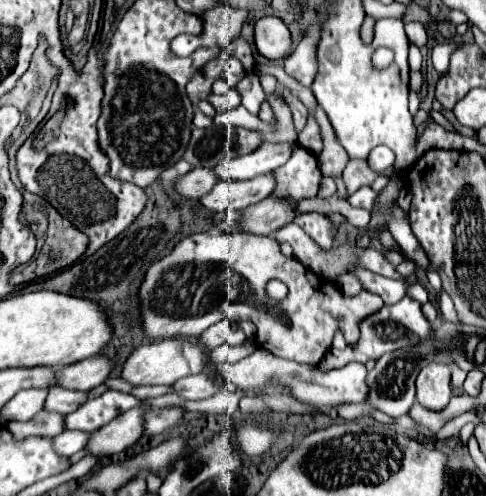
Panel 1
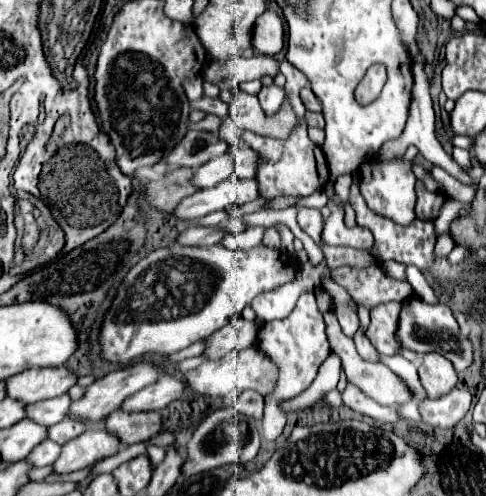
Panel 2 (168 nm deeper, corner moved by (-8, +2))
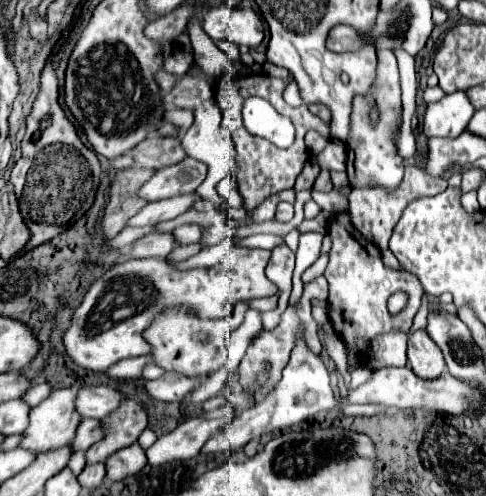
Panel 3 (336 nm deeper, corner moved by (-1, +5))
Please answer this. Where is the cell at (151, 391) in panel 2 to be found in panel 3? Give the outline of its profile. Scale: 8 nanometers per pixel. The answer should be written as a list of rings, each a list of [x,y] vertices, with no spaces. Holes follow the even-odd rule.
[[[109,386],[83,388],[83,390],[79,390],[79,396],[77,396],[77,412],[83,418],[103,420],[113,410],[117,410],[117,406],[121,406],[121,402],[125,398],[127,396],[123,392],[119,392],[115,388],[109,388]]]

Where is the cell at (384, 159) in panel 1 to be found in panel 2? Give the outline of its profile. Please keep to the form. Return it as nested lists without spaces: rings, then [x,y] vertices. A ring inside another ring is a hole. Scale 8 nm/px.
[[[414,63],[412,65],[412,79],[414,79],[414,85],[412,85],[412,105],[410,105],[410,115],[408,115],[408,121],[406,121],[406,129],[404,129],[402,137],[398,137],[398,141],[384,143],[382,149],[378,151],[378,157],[380,159],[400,157],[400,155],[404,155],[404,151],[406,151],[408,145],[416,145],[418,151],[420,151],[420,155],[426,161],[430,161],[432,165],[440,165],[452,177],[456,177],[456,179],[460,179],[464,183],[466,175],[460,173],[460,167],[454,163],[454,159],[450,159],[450,155],[446,155],[446,151],[442,149],[442,145],[436,141],[436,135],[434,135],[434,109],[432,109],[432,99],[430,99],[430,93],[428,93],[428,75],[424,71],[424,63]]]

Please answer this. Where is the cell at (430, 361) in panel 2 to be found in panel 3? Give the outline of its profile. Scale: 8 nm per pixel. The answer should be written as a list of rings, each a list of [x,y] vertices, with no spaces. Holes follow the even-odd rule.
[[[425,330],[409,334],[407,358],[411,370],[421,378],[439,378],[447,370],[439,346],[427,336]]]

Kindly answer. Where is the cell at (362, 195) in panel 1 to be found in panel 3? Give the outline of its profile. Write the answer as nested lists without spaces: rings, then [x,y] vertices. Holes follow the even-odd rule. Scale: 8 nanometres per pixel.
[[[379,50],[379,64],[377,64],[377,80],[373,84],[373,94],[367,96],[355,96],[353,100],[353,130],[347,138],[347,172],[349,182],[353,188],[383,188],[387,192],[393,192],[403,178],[403,158],[397,154],[397,136],[401,132],[401,86],[399,86],[399,68],[397,60],[391,50]],[[377,102],[377,108],[381,110],[381,120],[377,126],[369,124],[369,106]]]

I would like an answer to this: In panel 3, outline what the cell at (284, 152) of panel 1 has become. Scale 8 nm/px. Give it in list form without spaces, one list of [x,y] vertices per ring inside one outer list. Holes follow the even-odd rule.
[[[185,158],[175,166],[155,172],[155,176],[141,188],[139,196],[147,202],[171,198],[177,194],[195,192],[207,176],[207,166],[195,158]]]

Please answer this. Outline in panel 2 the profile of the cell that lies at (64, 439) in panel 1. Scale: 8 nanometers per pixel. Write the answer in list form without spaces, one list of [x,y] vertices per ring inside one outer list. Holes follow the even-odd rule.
[[[46,439],[40,445],[36,445],[36,449],[32,449],[32,453],[26,457],[26,461],[32,467],[44,467],[44,465],[52,465],[58,455],[60,455],[60,445]]]

